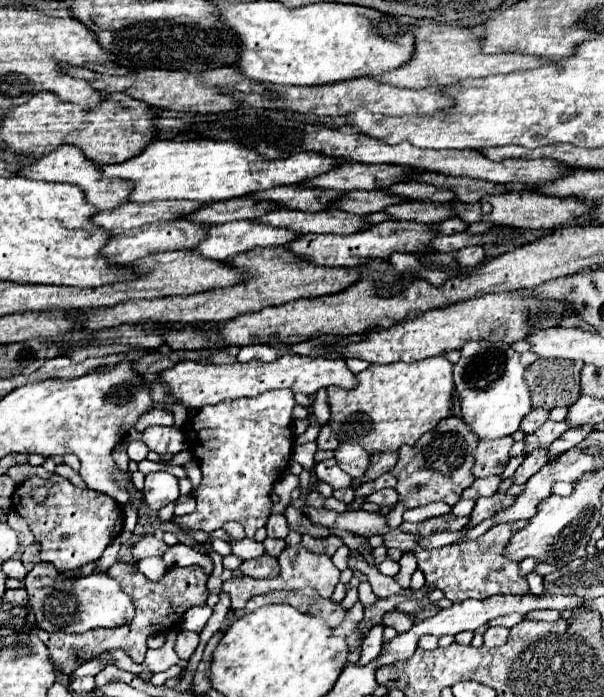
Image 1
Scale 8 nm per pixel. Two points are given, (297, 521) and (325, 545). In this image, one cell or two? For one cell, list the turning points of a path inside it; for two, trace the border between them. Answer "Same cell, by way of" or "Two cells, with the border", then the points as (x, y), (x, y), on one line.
Two cells, with the border (302, 535), (310, 535), (314, 538), (327, 538), (330, 535)

